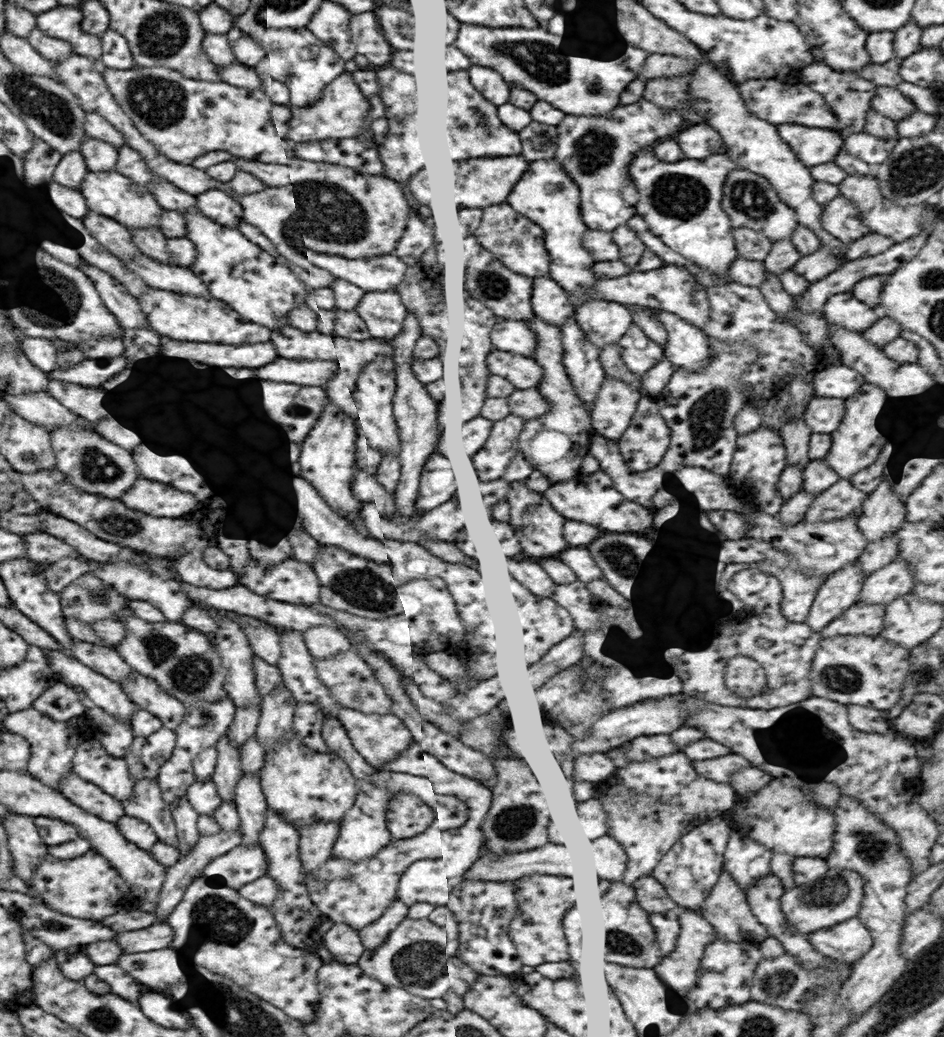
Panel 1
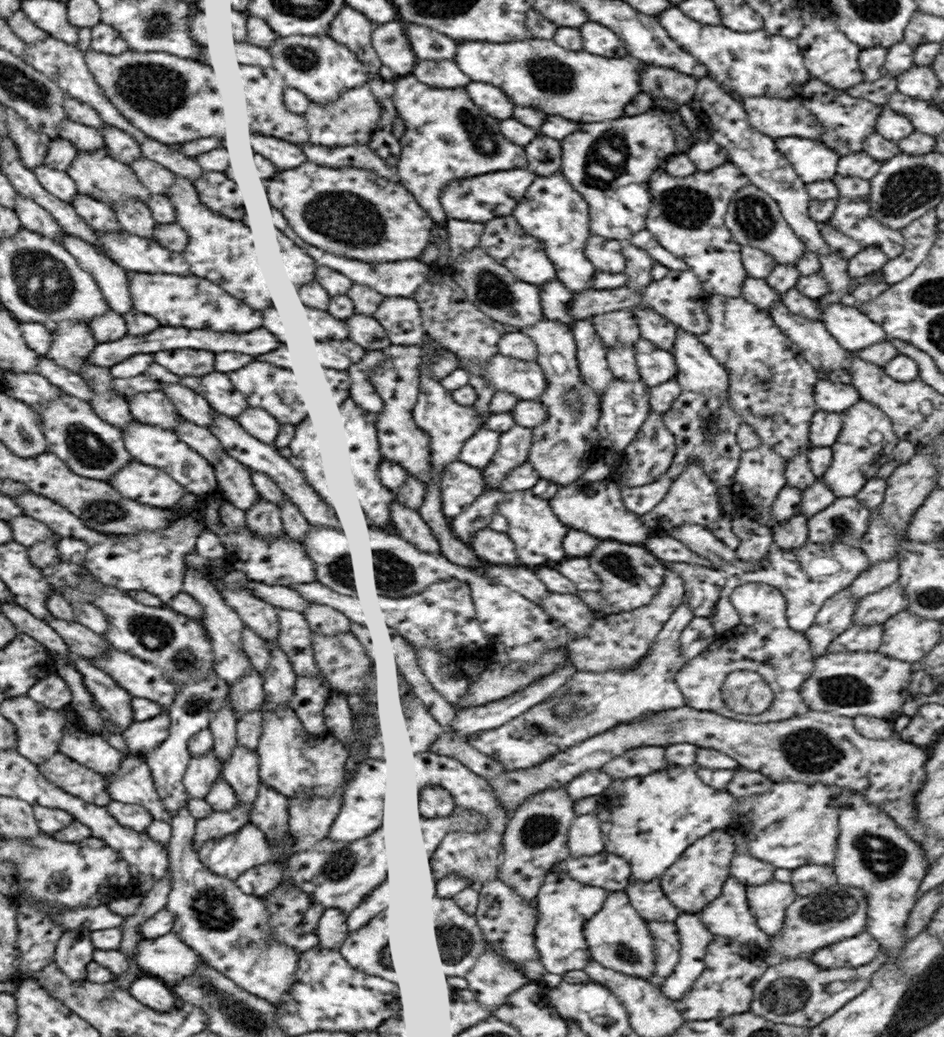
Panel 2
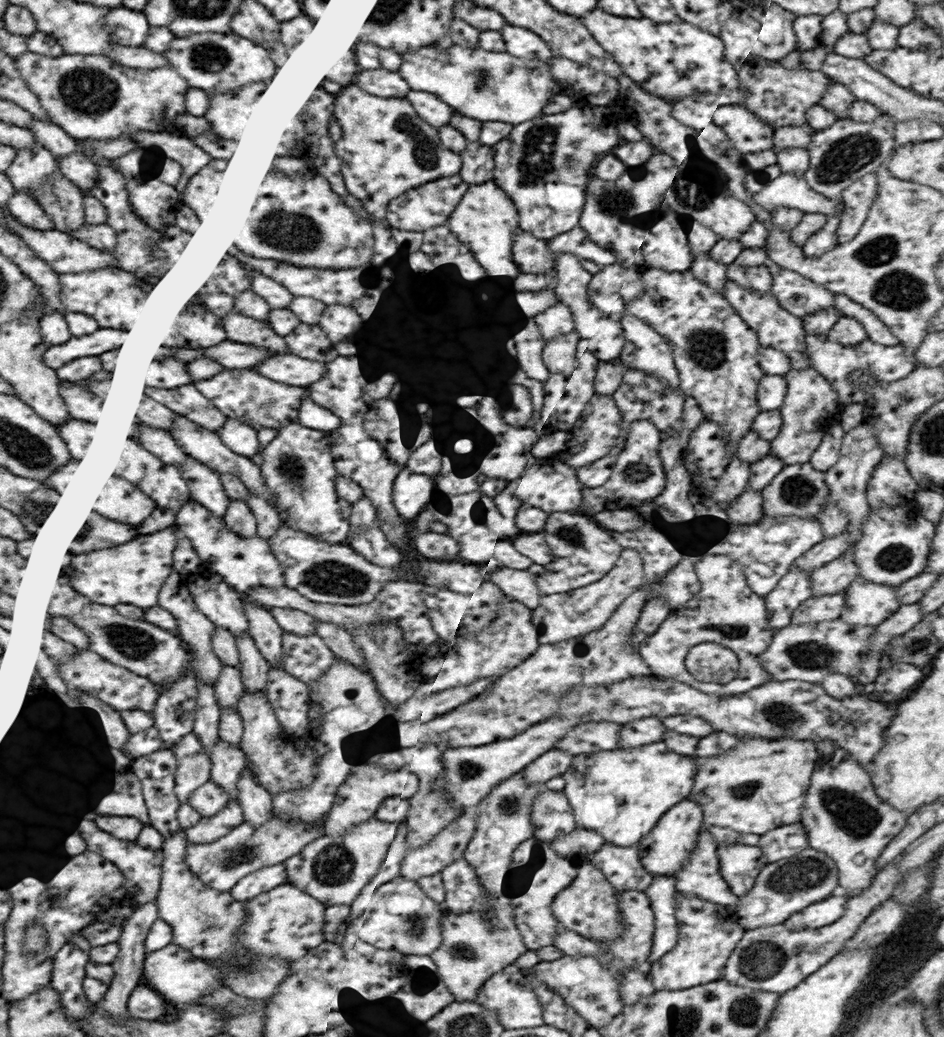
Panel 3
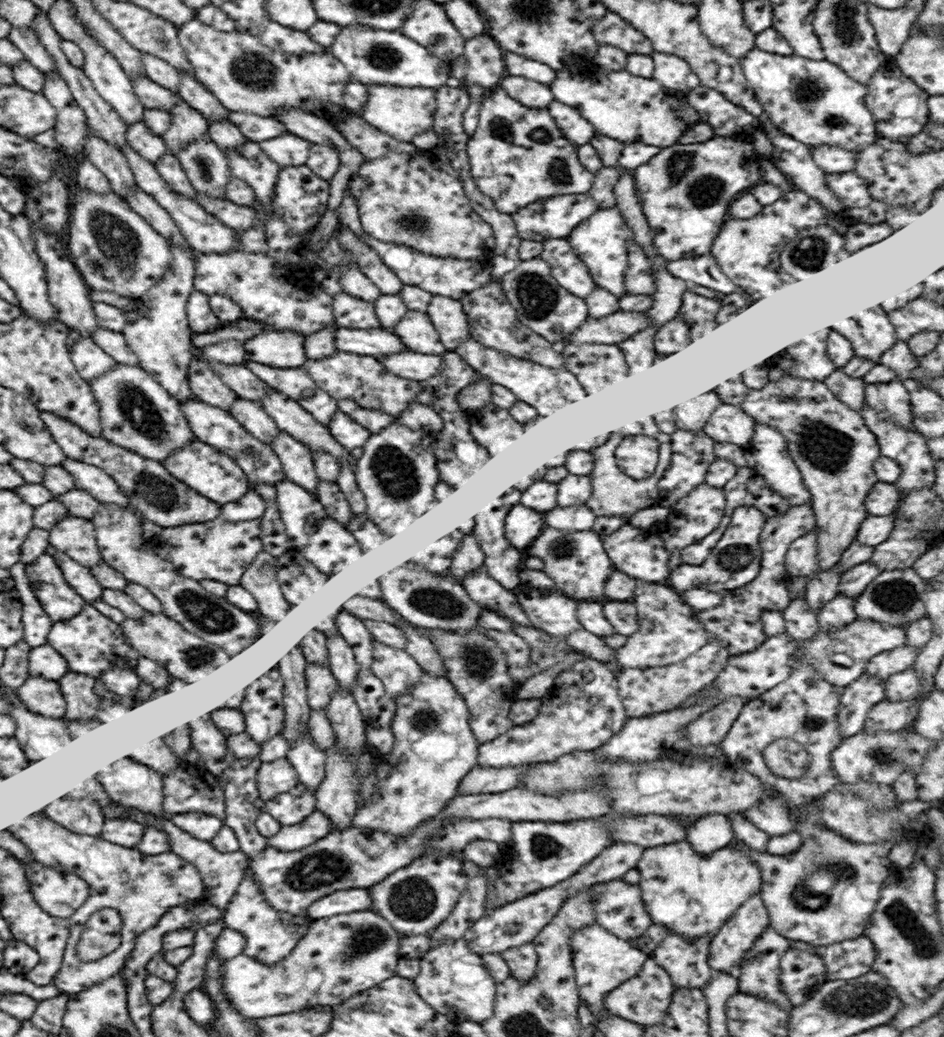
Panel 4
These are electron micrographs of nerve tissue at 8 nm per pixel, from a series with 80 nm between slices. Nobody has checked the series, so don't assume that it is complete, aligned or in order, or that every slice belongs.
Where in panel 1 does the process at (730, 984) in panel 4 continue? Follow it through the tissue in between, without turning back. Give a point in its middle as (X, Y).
(680, 969)

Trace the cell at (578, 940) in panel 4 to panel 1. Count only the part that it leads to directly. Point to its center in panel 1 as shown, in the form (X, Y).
(538, 933)

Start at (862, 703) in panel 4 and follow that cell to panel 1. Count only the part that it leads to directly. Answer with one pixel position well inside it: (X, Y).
(841, 590)

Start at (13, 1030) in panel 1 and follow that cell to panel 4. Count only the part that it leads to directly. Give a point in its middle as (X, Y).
(49, 1015)

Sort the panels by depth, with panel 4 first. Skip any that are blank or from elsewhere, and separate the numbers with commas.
4, 3, 2, 1

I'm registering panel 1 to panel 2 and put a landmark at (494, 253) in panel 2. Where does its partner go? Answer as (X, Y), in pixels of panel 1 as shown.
(486, 241)

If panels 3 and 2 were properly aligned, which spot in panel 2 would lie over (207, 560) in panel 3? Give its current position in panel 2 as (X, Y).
(228, 549)

